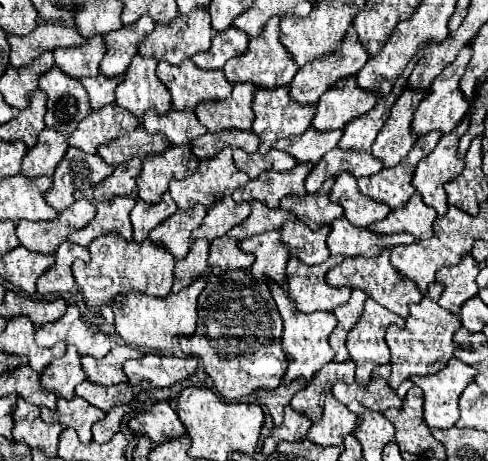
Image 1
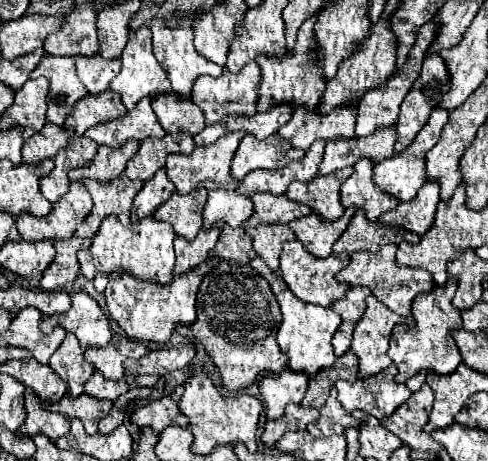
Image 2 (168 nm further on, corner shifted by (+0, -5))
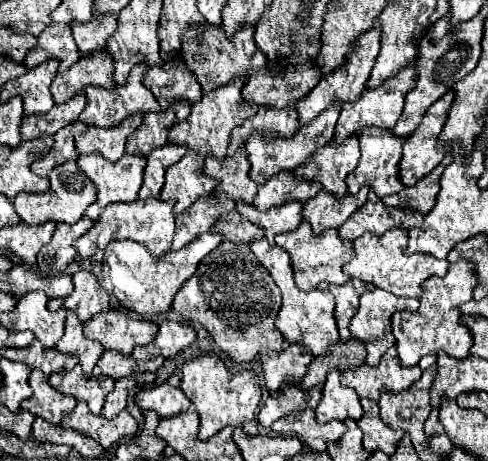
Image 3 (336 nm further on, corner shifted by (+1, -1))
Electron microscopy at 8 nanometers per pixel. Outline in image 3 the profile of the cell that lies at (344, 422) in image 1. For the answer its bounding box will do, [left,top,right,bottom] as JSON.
[315,370,363,424]

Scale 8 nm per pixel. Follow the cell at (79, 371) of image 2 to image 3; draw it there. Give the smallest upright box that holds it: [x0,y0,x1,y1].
[55,312,103,374]

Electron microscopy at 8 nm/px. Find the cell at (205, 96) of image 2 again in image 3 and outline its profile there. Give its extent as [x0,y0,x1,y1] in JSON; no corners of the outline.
[183,26,267,92]

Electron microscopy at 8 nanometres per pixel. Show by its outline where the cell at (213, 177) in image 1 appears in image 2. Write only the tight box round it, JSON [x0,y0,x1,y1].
[166,130,246,194]

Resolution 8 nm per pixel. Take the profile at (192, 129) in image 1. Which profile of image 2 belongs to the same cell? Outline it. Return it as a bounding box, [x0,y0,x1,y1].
[152,90,206,136]

